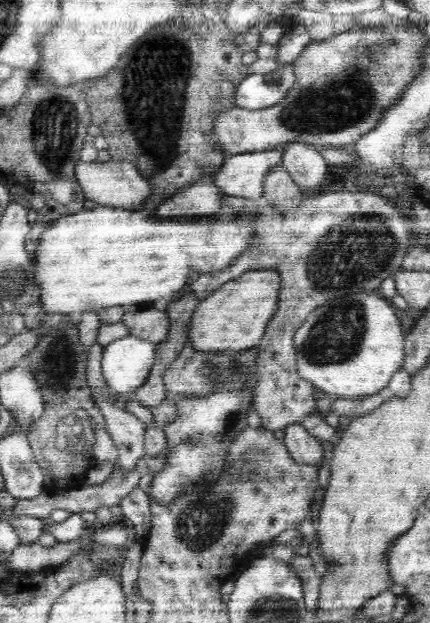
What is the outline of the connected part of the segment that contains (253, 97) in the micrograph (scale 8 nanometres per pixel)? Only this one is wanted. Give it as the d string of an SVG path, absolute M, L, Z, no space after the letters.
M293 62L280 64L268 74L249 73L234 92L235 106L247 110L275 106L284 101L292 86L296 86Z

